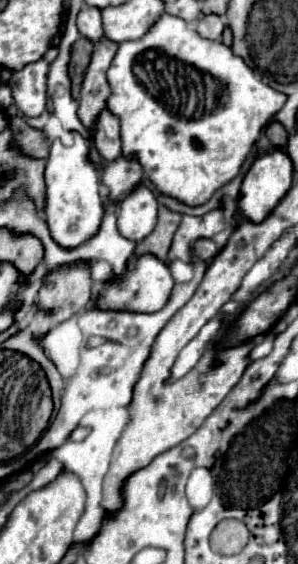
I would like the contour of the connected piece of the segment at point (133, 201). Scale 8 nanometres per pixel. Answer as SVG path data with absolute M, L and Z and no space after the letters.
M138 185L120 205L118 205L118 231L130 241L142 241L156 225L158 201L152 191Z

